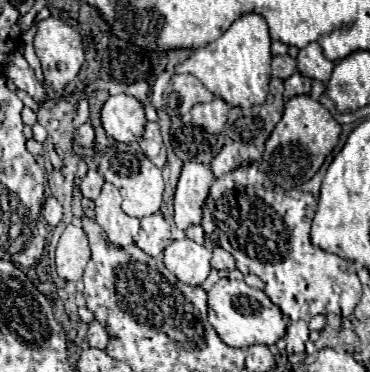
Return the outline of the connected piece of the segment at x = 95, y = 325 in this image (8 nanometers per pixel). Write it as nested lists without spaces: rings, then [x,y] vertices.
[[[92,322],[90,328],[88,328],[88,334],[86,334],[86,342],[90,348],[100,348],[104,350],[106,344],[108,344],[108,332],[106,328],[100,324],[100,322]]]

